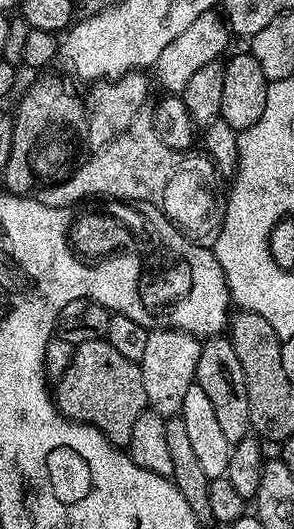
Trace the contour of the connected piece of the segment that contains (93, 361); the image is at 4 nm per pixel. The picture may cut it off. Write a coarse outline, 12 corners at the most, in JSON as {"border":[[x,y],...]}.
{"border":[[104,338],[55,381],[63,416],[130,442],[148,408],[139,363]]}

